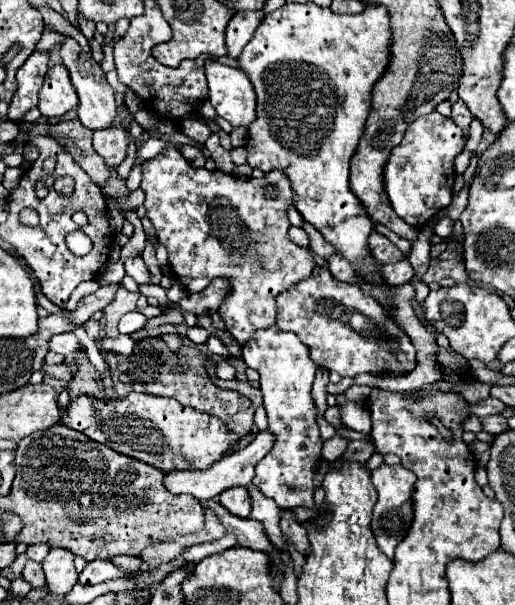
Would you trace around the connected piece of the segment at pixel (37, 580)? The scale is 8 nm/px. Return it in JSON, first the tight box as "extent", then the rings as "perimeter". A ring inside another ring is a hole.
{"extent":[23,561,45,589],"perimeter":[[[27,561],[25,569],[23,569],[23,579],[33,587],[33,589],[43,589],[45,585],[45,577],[43,577],[43,569],[41,563],[37,561]]]}

